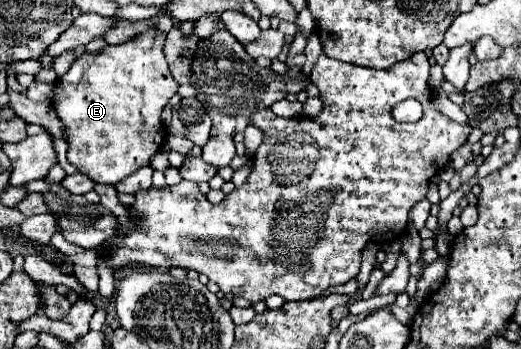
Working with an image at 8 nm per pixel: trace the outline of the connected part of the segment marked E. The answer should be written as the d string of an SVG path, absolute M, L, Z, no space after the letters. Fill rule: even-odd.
M150 27L128 43L106 45L98 53L84 53L74 61L68 75L54 83L52 105L58 111L58 117L66 123L68 161L82 169L82 173L94 183L116 185L126 175L148 165L150 157L162 147L164 129L160 113L168 105L170 97L178 93L178 83L172 79L164 59L164 41L166 33L158 27Z

